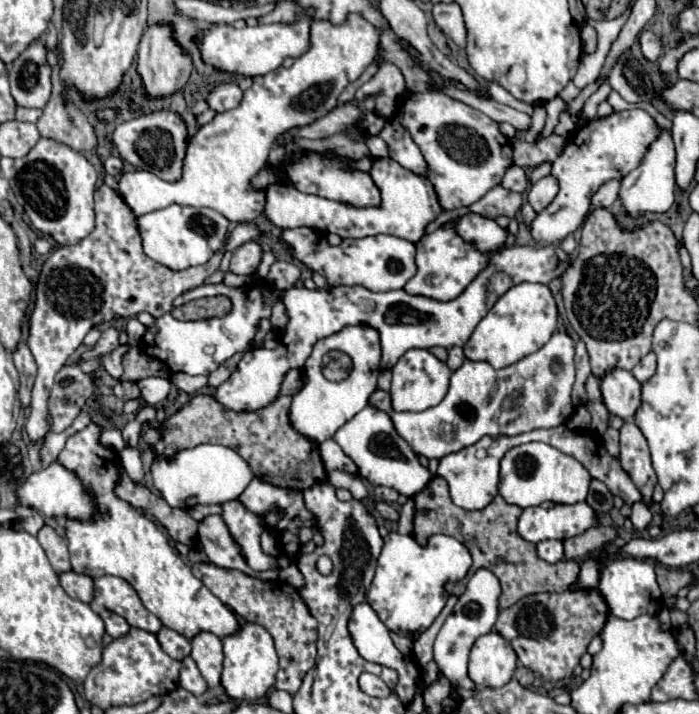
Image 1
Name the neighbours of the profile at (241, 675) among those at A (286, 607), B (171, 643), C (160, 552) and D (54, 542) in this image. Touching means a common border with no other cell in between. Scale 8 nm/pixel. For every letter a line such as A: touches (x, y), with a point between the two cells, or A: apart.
A: touches (273, 643)
B: apart
C: touches (233, 632)
D: apart

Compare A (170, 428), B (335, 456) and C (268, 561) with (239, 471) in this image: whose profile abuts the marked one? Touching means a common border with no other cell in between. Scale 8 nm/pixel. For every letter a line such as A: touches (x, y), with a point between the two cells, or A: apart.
A: touches (216, 444)
B: apart
C: touches (230, 500)

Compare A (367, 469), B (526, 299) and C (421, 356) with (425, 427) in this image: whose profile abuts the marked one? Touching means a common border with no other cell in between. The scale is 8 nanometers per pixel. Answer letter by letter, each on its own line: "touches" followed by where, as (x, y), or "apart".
A: touches (395, 428)
B: touches (517, 360)
C: touches (425, 408)

